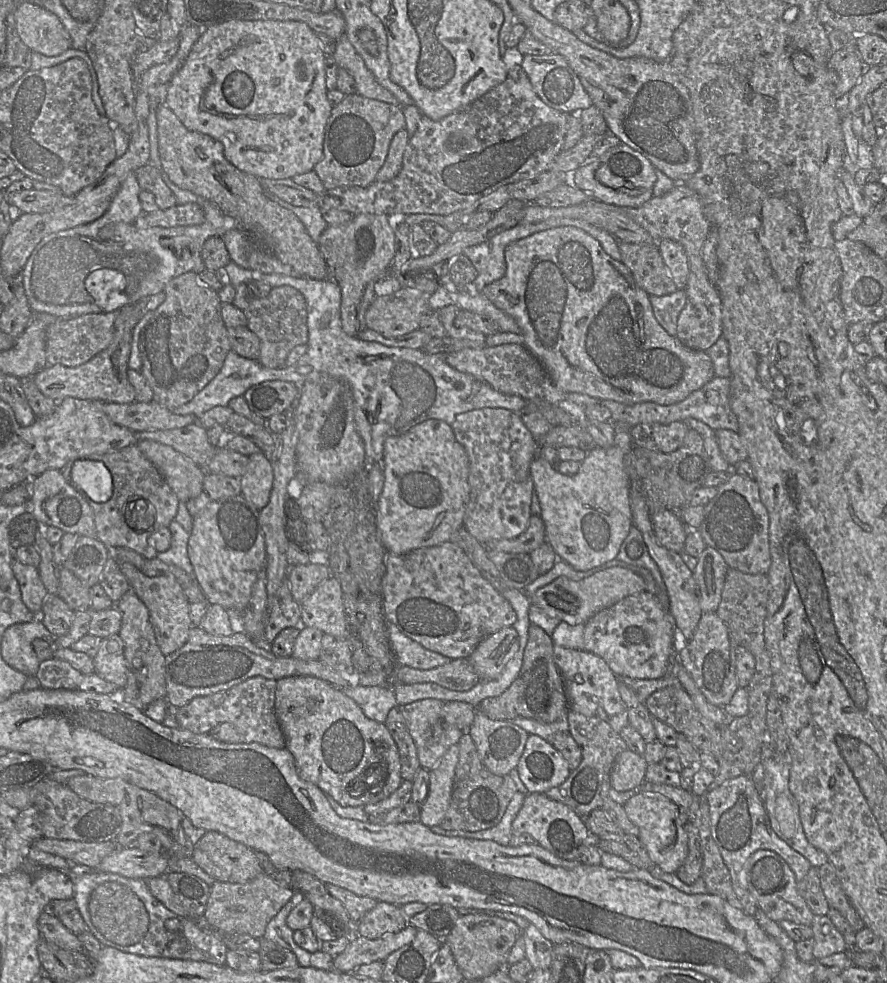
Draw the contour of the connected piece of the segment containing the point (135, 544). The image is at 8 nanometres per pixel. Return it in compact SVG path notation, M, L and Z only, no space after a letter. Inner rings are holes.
M136 444L99 455L96 459L106 465L113 479L113 494L107 502L98 503L85 493L82 494L93 510L97 538L109 549L129 548L145 559L156 558L158 552L152 545L151 535L160 528L169 528L178 511L178 497ZM140 498L148 501L148 507L143 514L134 509L135 501Z

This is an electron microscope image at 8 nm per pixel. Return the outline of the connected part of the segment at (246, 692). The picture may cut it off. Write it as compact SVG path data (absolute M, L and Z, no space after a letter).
M255 676L234 687L208 696L193 698L176 713L178 727L195 734L210 733L221 723L231 723L245 739L269 748L286 748L286 739L275 715L276 680Z

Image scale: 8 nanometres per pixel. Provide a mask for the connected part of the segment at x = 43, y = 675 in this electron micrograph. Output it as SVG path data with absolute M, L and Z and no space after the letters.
M51 657L40 662L36 679L46 689L78 689L84 676L67 661Z

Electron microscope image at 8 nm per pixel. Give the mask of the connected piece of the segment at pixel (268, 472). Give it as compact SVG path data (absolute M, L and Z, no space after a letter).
M255 453L249 456L245 473L239 478L241 495L258 511L264 509L270 499L273 487L273 469L268 456Z

